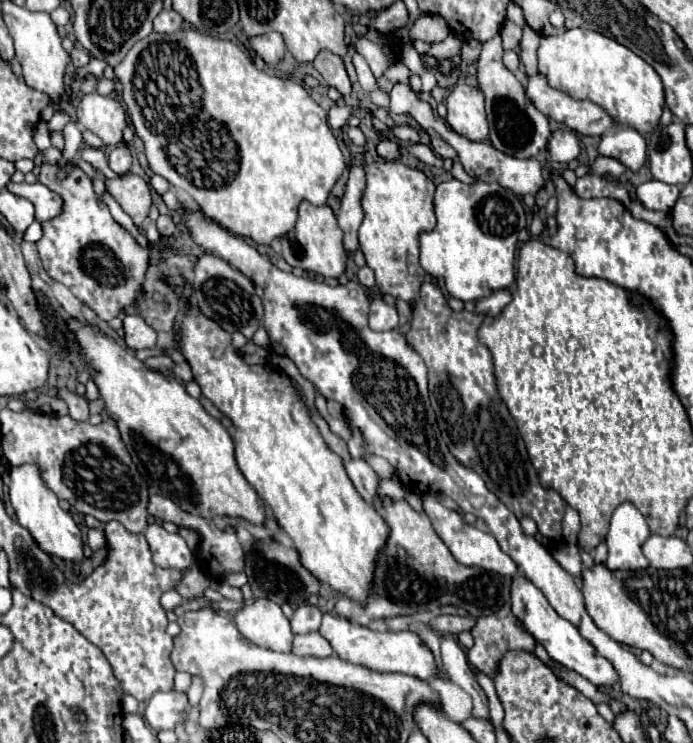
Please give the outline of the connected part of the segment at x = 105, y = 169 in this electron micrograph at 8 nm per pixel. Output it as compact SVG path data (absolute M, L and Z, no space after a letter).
M86 147L86 149L82 149L82 159L88 161L94 169L98 169L104 177L116 177L110 167L108 167L108 161L106 161L106 155L104 155L102 149Z

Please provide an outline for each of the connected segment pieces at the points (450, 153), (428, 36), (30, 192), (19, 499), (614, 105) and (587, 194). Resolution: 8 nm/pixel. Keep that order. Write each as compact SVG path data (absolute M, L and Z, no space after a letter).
M434 139L432 141L432 151L436 155L440 155L442 159L456 159L456 151L448 143L444 143L442 139Z
M422 15L418 21L414 21L410 35L412 39L422 39L424 43L440 43L448 35L448 25L440 15Z
M26 181L8 183L6 189L18 197L28 199L36 209L36 221L40 221L40 223L44 223L44 221L48 221L60 213L60 207L62 207L60 195L56 195L54 191L50 191L42 183L32 183L32 185Z
M34 463L10 467L6 475L6 485L10 489L10 503L14 507L16 521L22 527L28 527L28 531L32 533L32 537L36 539L36 543L40 543L44 551L48 551L50 555L58 555L60 559L74 561L74 565L78 567L84 557L80 529L76 527L72 515L58 505L58 497L46 487L40 467Z
M568 29L560 35L542 37L542 43L538 47L538 71L546 75L550 87L564 91L572 99L586 99L608 111L612 121L616 125L632 127L640 133L650 133L658 127L660 115L664 109L664 89L658 73L636 53L632 53L628 47L620 45L612 37L604 37L596 31L584 31L584 29Z
M584 175L576 181L574 193L582 199L592 199L592 197L612 197L620 201L622 205L630 205L630 195L624 187L616 185L614 181L608 181L600 175Z

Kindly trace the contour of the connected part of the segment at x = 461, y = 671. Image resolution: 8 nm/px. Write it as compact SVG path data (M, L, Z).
M452 635L442 637L442 663L448 679L456 685L460 685L472 699L474 699L474 709L472 715L480 719L488 719L488 699L482 691L482 687L476 683L474 673L468 665L464 649L456 643Z

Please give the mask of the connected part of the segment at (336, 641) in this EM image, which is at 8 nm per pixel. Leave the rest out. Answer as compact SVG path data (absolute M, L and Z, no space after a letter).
M326 613L320 625L320 635L332 645L334 653L348 663L362 665L372 671L398 671L418 679L438 677L432 653L428 651L428 647L424 647L424 643L420 643L420 637L412 631L390 633L386 623L380 620L377 620L377 628L371 628L346 621L346 619L338 619Z

